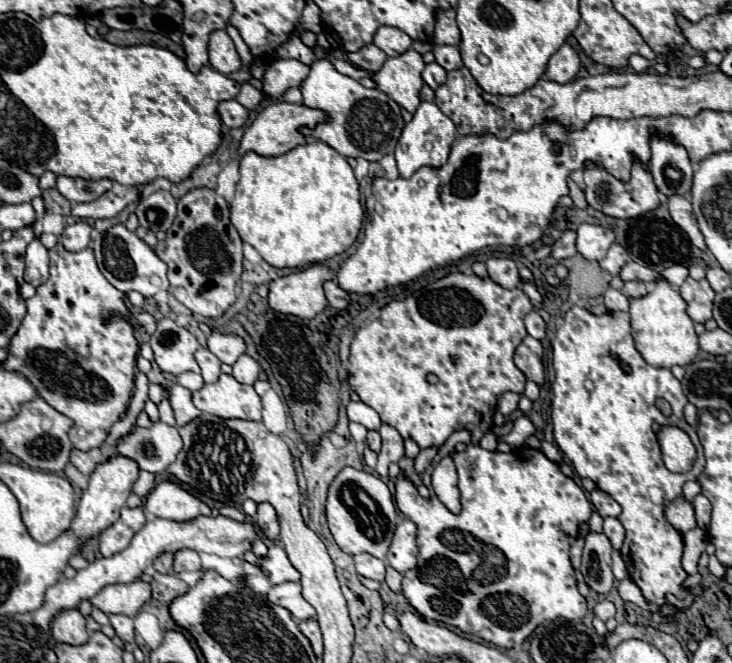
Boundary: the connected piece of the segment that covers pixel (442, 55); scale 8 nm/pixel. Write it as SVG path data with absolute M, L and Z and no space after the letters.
M436 45L434 47L434 57L436 57L436 63L442 65L446 71L454 71L454 69L462 67L460 51L454 45Z

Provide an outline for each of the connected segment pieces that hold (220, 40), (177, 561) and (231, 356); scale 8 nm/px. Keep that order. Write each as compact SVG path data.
M224 29L214 31L210 35L208 53L210 53L210 65L214 69L218 69L220 73L224 73L224 75L234 73L242 67L240 57L238 57L236 47L234 47L234 41L230 39L230 35Z
M182 549L182 551L174 553L174 565L172 565L174 575L178 575L182 571L198 571L198 569L202 569L202 565L200 565L200 557L196 551Z
M212 331L212 335L208 337L208 349L222 361L232 365L244 351L246 351L246 343L240 335L230 335L230 333L218 333Z

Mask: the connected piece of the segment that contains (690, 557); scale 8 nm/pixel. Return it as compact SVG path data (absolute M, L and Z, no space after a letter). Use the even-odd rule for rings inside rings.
M696 527L690 529L690 533L684 533L684 557L682 557L682 567L686 569L686 573L694 575L698 571L698 559L700 555L706 551L708 539L706 539L706 531Z

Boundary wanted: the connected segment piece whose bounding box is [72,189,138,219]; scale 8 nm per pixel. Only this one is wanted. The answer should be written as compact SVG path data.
M138 189L128 191L124 197L118 197L112 191L106 191L102 197L90 201L90 203L72 203L72 217L74 219L116 217L128 203L132 203L136 199L138 199Z

